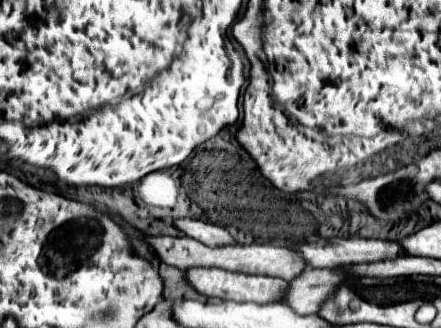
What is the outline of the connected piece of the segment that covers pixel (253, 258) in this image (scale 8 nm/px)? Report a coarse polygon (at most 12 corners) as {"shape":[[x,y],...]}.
{"shape":[[145,237],[161,263],[297,277],[293,251],[273,245],[207,247],[191,237]]}

